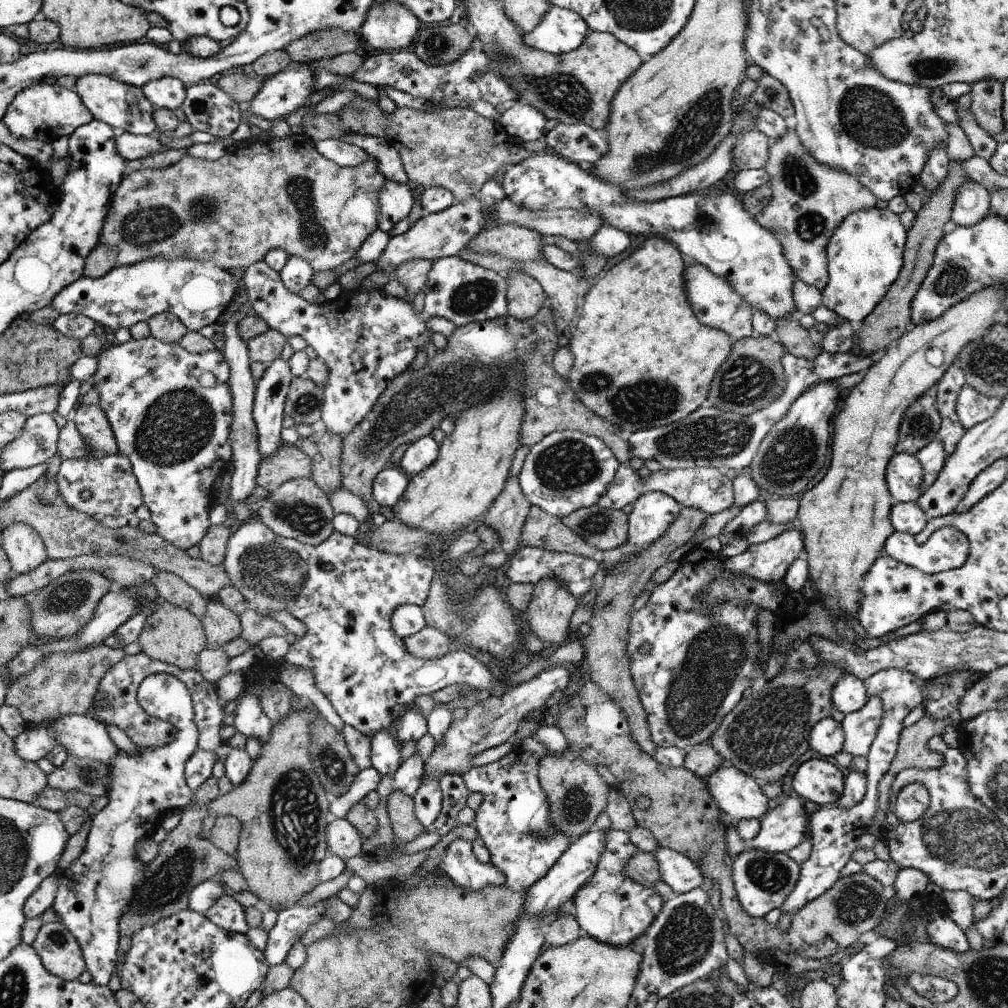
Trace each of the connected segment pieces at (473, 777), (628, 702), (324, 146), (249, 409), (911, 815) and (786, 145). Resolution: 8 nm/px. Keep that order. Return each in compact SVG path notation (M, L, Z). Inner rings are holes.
M512 748L500 760L472 766L461 775L469 792L484 795L472 824L490 853L491 864L504 873L504 886L517 893L538 882L572 842L549 821L549 804L538 778L539 760L536 754Z
M683 507L674 522L668 527L668 530L655 543L652 543L631 561L613 569L608 569L604 585L596 597L592 618L588 621L592 626L592 632L589 636L581 638L588 647L584 657L590 664L591 679L625 712L629 722L628 729L631 731L633 739L639 744L640 750L646 751L652 756L658 746L652 740L646 720L646 712L642 708L631 677L630 661L627 655L632 607L635 598L645 590L646 583L652 578L654 572L667 562L668 556L676 548L684 546L692 536L697 534L707 517L708 514L701 510Z
M342 139L318 140L314 146L327 159L337 162L341 167L355 167L370 158L358 145L345 143Z
M235 314L226 321L224 326L225 346L224 355L231 366L231 377L229 380L234 398L233 406L233 424L230 434L230 444L233 446L234 472L230 480L231 492L229 498L236 502L246 502L249 500L250 493L254 490L256 484L257 470L261 461L261 452L259 451L258 433L256 423L253 417L253 400L255 395L256 382L251 373L251 360L247 344L238 336L237 322L239 315Z
M922 783L907 784L897 794L896 816L904 822L915 821L926 812L929 805L929 792Z
M795 128L786 129L780 138L772 141L768 160L763 169L769 173L772 195L768 204L756 215L757 223L779 238L786 260L794 269L796 278L803 280L807 285L819 288L822 292L829 281L827 244L834 229L838 228L841 220L848 213L872 208L877 198L854 175L821 165L815 160L814 156L804 148Z

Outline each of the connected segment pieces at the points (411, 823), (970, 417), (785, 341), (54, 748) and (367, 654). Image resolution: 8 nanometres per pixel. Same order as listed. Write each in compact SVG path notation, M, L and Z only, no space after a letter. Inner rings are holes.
M394 790L388 798L387 809L399 842L410 842L427 830L415 815L414 799L409 795Z
M965 384L957 398L956 412L962 426L967 431L994 416L1002 401L1000 397L986 396Z
M790 313L787 317L779 318L775 323L777 324L775 331L780 338L780 343L791 355L809 359L822 352L822 348L817 347L810 340L810 335L802 327L797 313Z
M47 726L27 727L14 738L16 754L25 761L36 763L48 752L57 753L63 747L55 739L55 733Z
M257 516L250 518L248 522L243 522L236 532L230 535L227 542L227 551L223 560L223 569L226 571L228 578L231 580L231 584L234 585L246 599L249 604L249 608L253 611L259 612L261 615L270 617L269 611L288 611L292 616L300 619L303 625L307 628L302 637L290 646L289 653L286 654L281 664L292 663L296 666L308 667L315 675L315 681L317 687L326 695L326 698L332 703L336 712L340 718L344 721L345 725L350 725L362 732L362 734L371 737L382 729L392 729L398 717L402 716L406 710L414 706L414 698L420 696L420 694L432 695L436 691L443 689L450 685L467 685L469 688L483 691L484 694L490 696L501 697L507 692L507 688L504 683L499 683L501 676L496 675L492 670L478 661L474 656L466 653L463 650L456 649L448 654L445 654L442 658L432 660L422 660L412 656L405 647L403 639L401 639L390 622L390 616L392 612L404 603L415 603L422 606L427 600L429 588L431 587L431 581L436 576L433 570L433 563L422 556L418 552L406 553L403 555L397 555L396 553L385 553L376 550L374 547L367 547L360 543L360 536L343 535L338 530L334 532L326 539L322 544L318 546L302 544L298 539L289 539L282 535L277 535L269 526L266 526Z

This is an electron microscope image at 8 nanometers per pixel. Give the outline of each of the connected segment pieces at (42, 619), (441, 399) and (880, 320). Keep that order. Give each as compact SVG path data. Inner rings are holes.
M71 570L55 578L44 588L26 596L31 606L31 625L36 637L72 637L80 628L92 620L100 599L113 587L115 582L95 570Z
M544 304L542 308L532 317L526 320L518 320L510 314L492 320L476 321L458 327L449 337L447 347L441 353L437 350L433 360L426 363L425 368L412 370L409 368L397 377L394 377L386 390L381 394L377 404L370 410L353 432L342 438L341 486L348 489L353 495L359 496L366 504L370 502L373 495L373 482L377 474L386 466L391 465L389 459L392 452L402 446L405 442L414 442L420 437L430 435L434 428L438 428L440 420L445 416L455 418L466 409L496 397L505 389L505 376L510 373L518 373L521 378L521 391L525 402L525 415L520 431L521 445L528 445L529 448L540 442L545 436L554 431L580 431L587 435L594 435L599 438L616 455L618 462L628 463L631 456L631 446L627 440L620 438L620 431L616 425L600 418L591 410L588 410L581 400L576 396L573 388L569 385L566 376L561 377L553 367L553 356L560 348L558 335L555 331L555 318L550 306ZM540 388L550 388L558 396L558 404L546 406L538 400L536 392Z
M961 161L952 162L946 180L935 191L928 192L926 204L917 212L914 223L907 231L903 265L898 278L892 283L892 286L890 286L884 298L874 307L874 310L860 325L856 326L856 337L859 339L861 355L878 355L908 331L912 299L924 282L928 269L932 266L934 251L944 234L942 228L951 219L955 194L958 188L965 185L965 182L970 179L961 168L960 163Z

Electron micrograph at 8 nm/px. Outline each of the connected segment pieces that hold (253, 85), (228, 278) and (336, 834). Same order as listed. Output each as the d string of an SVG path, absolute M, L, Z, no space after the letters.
M232 72L224 74L215 82L232 100L245 107L259 93L262 80L254 74Z
M150 257L130 266L118 264L104 277L78 278L54 297L51 307L60 315L84 314L109 333L122 327L130 328L140 321L147 322L150 317L170 311L186 325L188 331L198 333L220 318L239 289L236 277L214 261Z
M333 818L328 828L329 847L332 854L347 861L352 856L361 855L362 836L358 829L346 818Z

